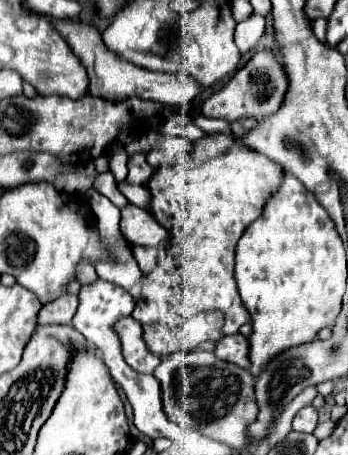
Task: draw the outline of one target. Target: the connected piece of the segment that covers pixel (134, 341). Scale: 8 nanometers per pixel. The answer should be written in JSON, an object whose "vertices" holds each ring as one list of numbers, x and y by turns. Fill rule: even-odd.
{"vertices":[[127,316,115,324,115,332,119,334,125,362,139,374,153,374,153,370,159,366,161,360,145,346,141,338,141,332,143,332,141,324,131,316]]}

